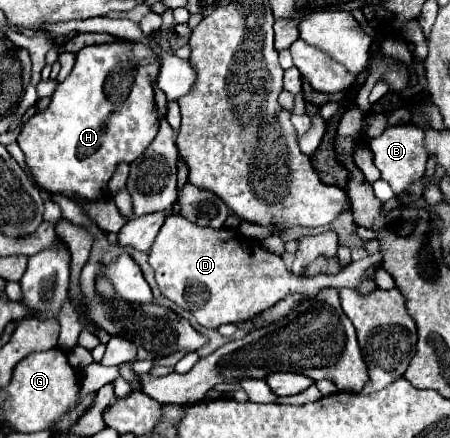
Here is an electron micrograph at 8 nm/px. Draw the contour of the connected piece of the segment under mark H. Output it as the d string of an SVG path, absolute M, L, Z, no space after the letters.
M174 29L156 31L146 41L118 39L114 43L90 45L76 53L76 65L72 73L62 81L46 111L34 115L18 137L18 145L24 151L26 163L38 183L48 193L62 193L66 197L80 197L84 201L100 199L108 195L108 181L120 163L132 163L152 143L158 133L158 111L154 101L154 83L160 75L160 57L154 45L164 53L172 53Z

